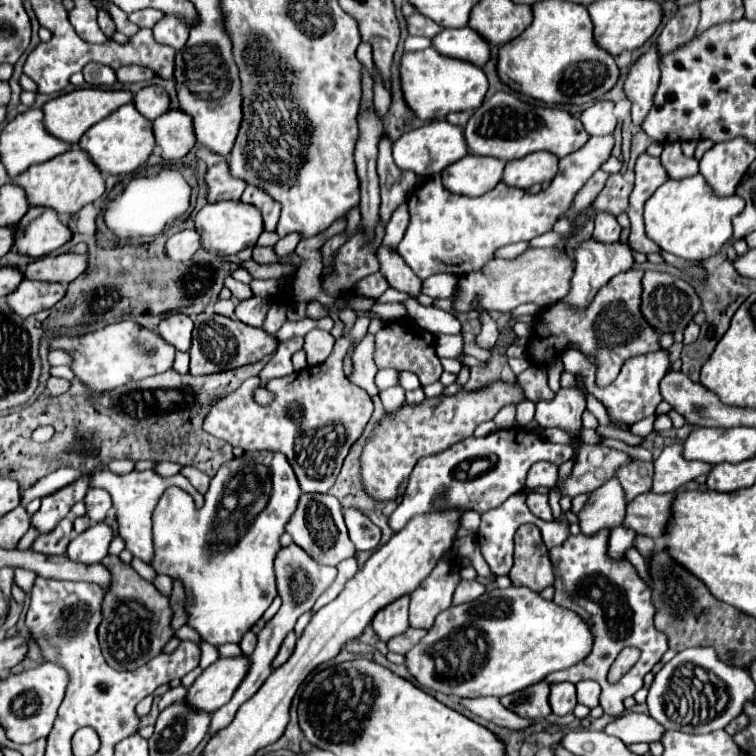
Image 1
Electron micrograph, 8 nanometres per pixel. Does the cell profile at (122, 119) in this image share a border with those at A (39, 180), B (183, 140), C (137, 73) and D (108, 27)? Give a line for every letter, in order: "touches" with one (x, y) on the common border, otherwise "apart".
A: touches (91, 160)
B: touches (152, 134)
C: apart
D: apart

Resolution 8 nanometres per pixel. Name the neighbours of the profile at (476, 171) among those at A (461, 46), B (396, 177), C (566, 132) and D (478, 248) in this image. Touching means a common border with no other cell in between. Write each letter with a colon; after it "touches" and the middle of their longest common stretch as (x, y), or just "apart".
A: apart
B: apart
C: touches (486, 156)
D: touches (462, 194)

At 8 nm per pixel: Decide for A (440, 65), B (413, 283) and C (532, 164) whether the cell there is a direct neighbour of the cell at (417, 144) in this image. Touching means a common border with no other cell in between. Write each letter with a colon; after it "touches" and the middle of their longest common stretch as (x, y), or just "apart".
A: touches (436, 119)
B: apart
C: apart

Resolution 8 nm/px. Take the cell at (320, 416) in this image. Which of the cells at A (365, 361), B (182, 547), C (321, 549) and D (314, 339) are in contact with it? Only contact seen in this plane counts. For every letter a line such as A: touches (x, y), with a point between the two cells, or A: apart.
A: touches (359, 386)
B: touches (287, 460)
C: touches (316, 492)
D: touches (326, 358)

